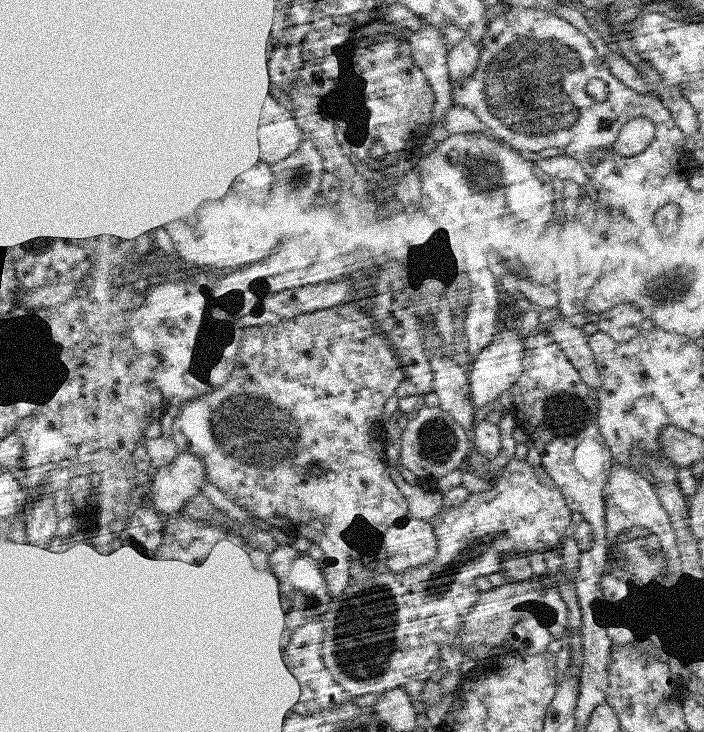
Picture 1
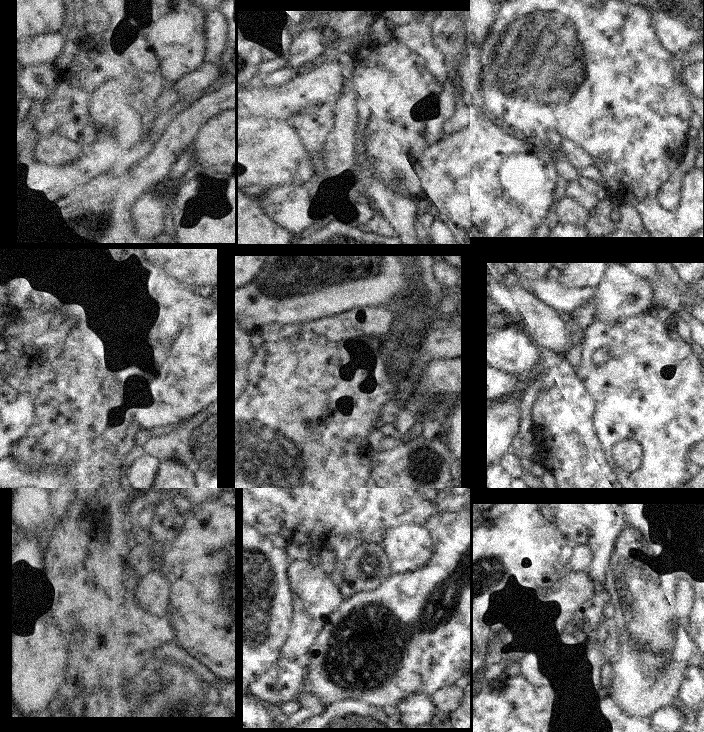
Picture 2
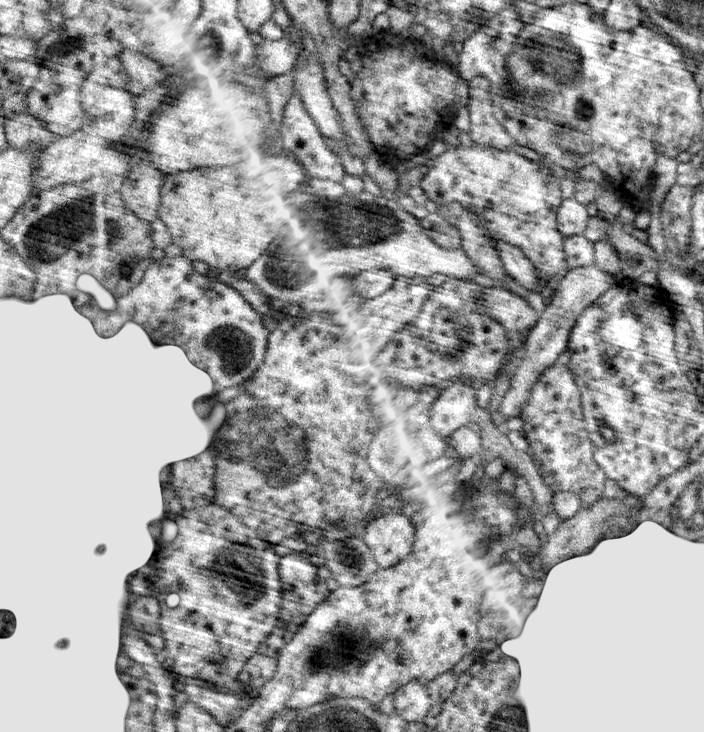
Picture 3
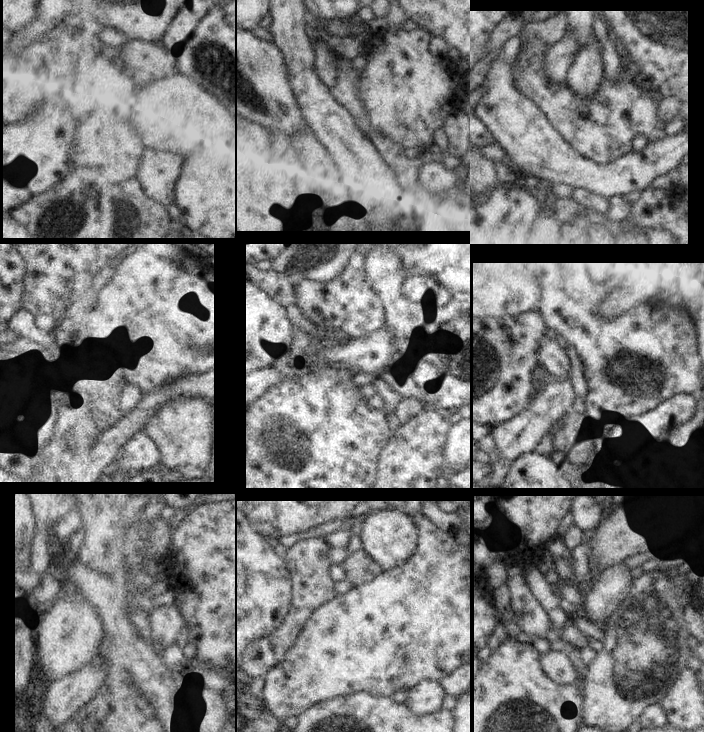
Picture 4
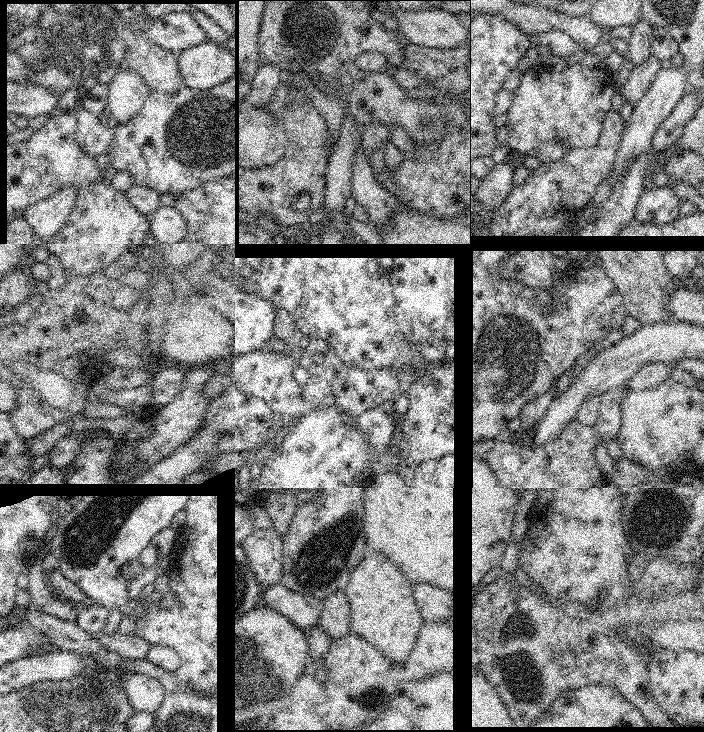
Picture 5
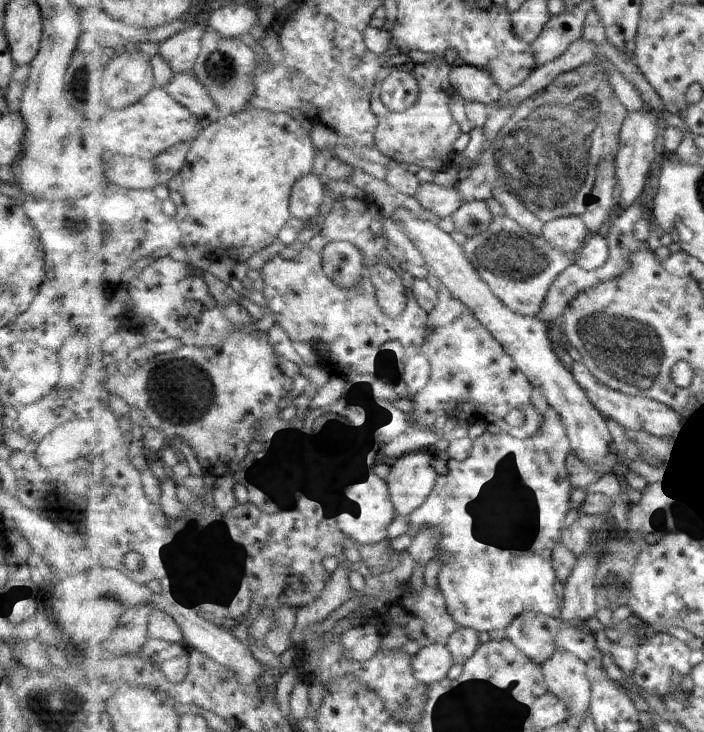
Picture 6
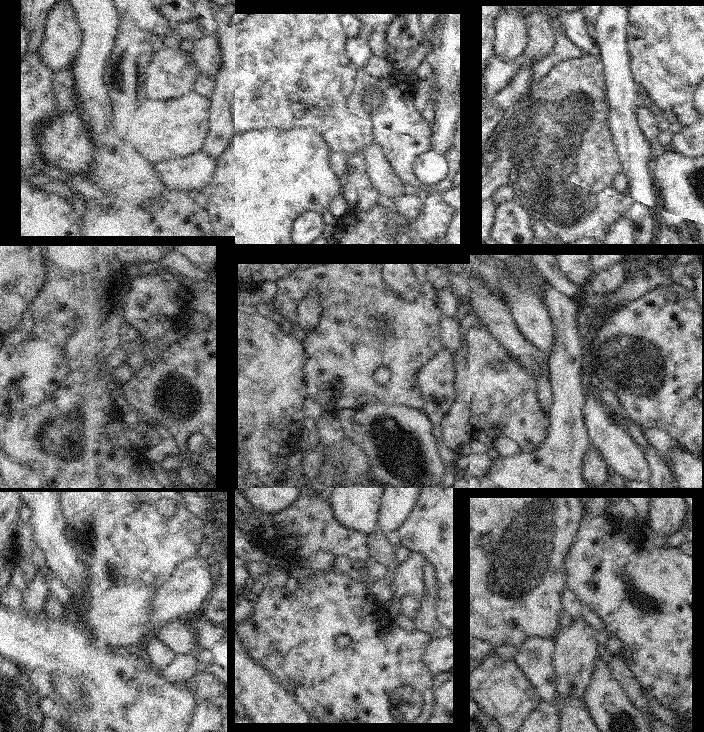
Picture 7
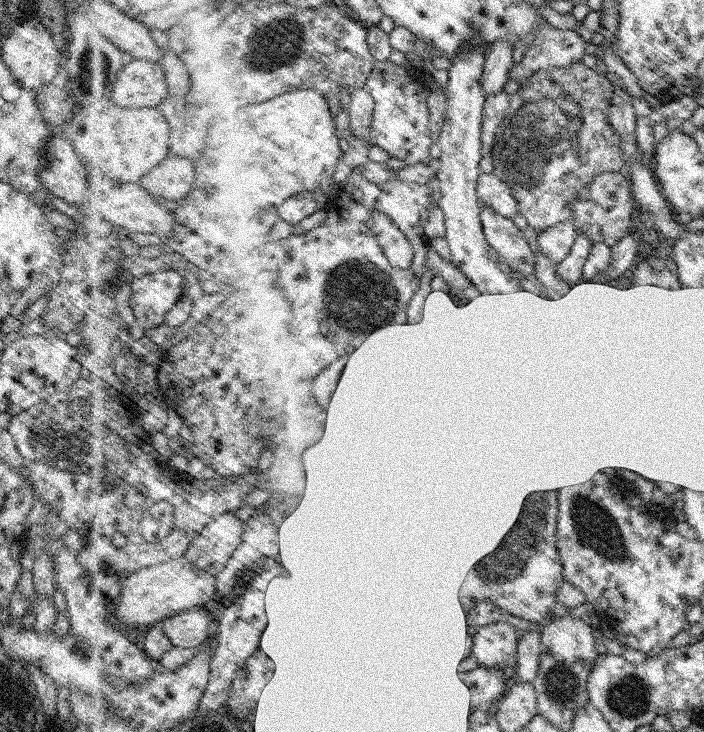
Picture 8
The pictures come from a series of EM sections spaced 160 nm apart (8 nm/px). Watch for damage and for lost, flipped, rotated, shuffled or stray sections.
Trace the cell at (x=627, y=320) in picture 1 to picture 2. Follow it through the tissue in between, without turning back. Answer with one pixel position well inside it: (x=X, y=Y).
(x=622, y=296)

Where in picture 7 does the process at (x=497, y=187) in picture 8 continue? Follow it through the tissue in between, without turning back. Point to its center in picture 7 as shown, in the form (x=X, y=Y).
(x=513, y=232)

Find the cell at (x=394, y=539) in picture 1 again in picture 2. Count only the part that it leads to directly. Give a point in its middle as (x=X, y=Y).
(x=410, y=547)

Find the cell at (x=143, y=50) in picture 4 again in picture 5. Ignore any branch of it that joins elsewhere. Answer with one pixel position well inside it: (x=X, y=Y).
(x=335, y=618)

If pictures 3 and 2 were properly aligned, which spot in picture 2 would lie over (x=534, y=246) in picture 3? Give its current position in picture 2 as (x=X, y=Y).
(x=528, y=231)

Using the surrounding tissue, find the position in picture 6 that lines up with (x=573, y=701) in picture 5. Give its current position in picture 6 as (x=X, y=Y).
(x=26, y=266)

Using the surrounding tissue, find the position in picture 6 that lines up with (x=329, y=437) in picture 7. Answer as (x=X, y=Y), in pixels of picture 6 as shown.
(x=312, y=411)

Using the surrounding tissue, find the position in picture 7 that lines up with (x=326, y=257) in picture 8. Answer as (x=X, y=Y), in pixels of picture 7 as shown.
(x=346, y=291)

